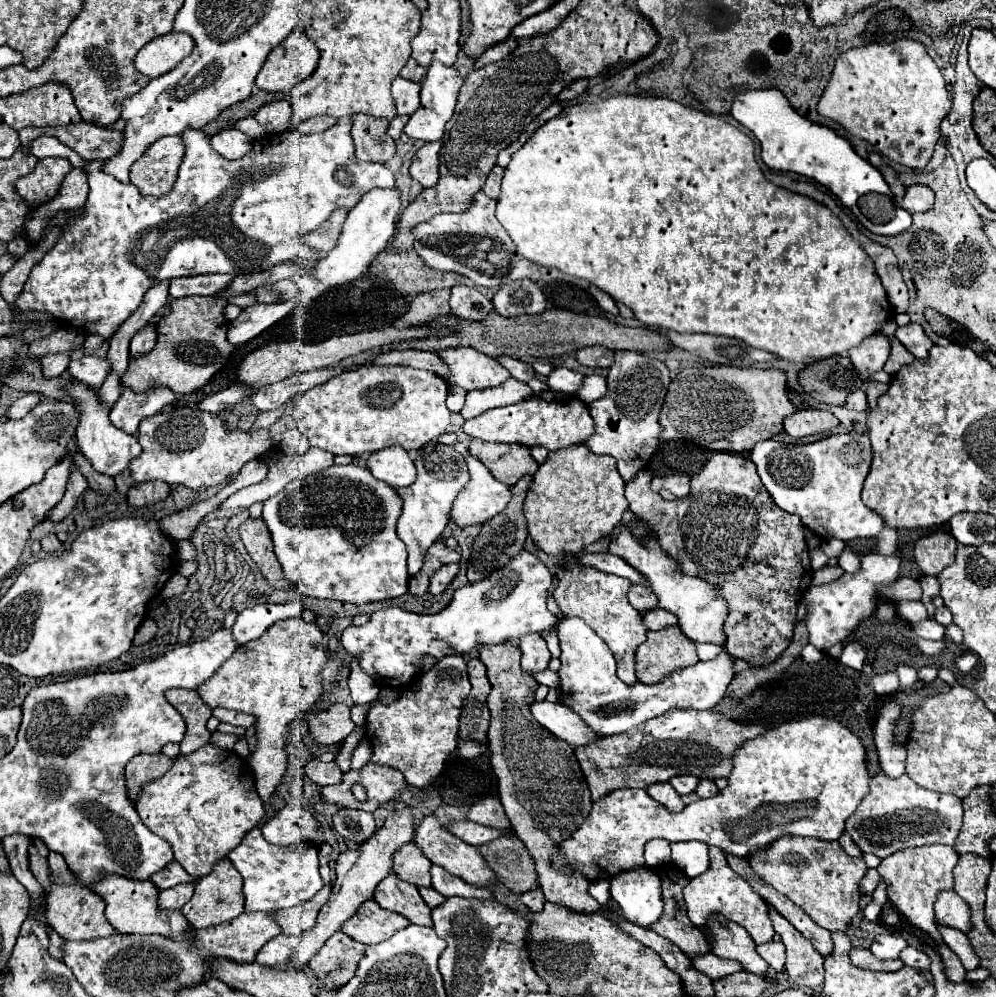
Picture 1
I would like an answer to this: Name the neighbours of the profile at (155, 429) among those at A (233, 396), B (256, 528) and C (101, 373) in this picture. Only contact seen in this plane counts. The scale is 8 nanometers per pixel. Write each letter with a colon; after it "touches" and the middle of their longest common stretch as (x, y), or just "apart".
A: touches (206, 410)
B: apart
C: apart

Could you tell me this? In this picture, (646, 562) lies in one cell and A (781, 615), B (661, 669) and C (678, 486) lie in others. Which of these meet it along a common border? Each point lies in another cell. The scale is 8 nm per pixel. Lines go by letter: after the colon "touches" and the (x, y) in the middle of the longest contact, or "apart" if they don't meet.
A: touches (702, 579)
B: touches (685, 634)
C: apart

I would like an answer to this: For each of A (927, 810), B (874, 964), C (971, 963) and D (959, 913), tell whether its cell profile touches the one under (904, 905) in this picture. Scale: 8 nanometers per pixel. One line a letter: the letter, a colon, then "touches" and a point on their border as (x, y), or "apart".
A: touches (917, 846)
B: apart
C: touches (951, 949)
D: touches (935, 901)

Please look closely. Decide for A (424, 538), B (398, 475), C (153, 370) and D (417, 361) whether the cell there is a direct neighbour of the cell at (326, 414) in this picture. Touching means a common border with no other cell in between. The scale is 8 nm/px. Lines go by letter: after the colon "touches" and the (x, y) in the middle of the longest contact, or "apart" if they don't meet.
A: touches (425, 445)
B: touches (391, 447)
C: apart
D: touches (411, 366)

